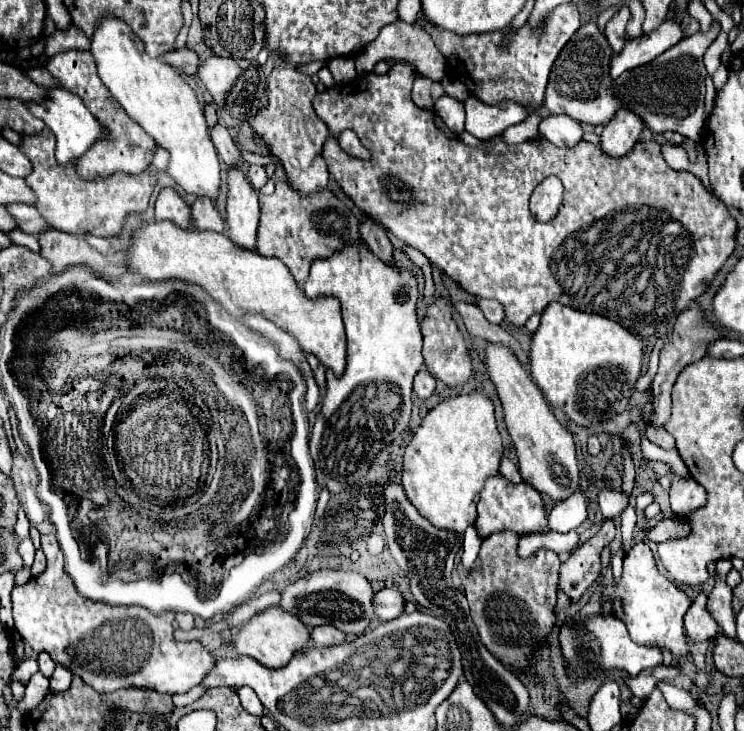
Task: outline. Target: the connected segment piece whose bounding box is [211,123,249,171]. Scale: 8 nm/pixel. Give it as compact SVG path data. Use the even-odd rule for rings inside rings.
M215 125L211 129L211 139L217 147L217 153L221 157L221 161L227 165L227 167L243 167L243 171L247 171L249 163L243 159L243 153L237 149L233 137L229 135L229 131L223 127L223 125Z

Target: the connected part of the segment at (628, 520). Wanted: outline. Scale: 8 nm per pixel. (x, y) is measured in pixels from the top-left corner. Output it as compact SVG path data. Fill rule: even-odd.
M627 507L621 513L621 531L623 531L623 553L627 553L633 547L633 529L637 521L637 511L633 507Z

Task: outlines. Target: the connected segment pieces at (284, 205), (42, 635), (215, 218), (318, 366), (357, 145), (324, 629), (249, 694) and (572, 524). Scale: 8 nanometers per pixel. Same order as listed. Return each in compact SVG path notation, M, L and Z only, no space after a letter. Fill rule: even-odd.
M281 179L275 183L273 195L259 195L259 203L261 221L257 235L257 253L283 261L299 287L307 281L313 261L327 259L347 245L363 243L359 221L353 215L351 207L345 201L337 199L329 189L321 191L319 195L301 197L299 193L291 191L285 179Z
M55 533L41 535L41 549L43 549L43 553L45 553L45 557L47 557L47 569L45 569L45 573L39 575L39 577L31 577L29 583L25 583L23 587L15 587L13 593L11 593L11 597L13 597L15 629L19 631L19 635L23 637L23 641L29 643L37 653L47 651L57 663L61 663L63 667L67 667L69 671L73 671L73 675L83 677L83 681L89 683L91 687L95 687L95 691L99 691L99 693L113 693L113 691L117 691L117 689L125 689L125 687L131 687L131 685L135 685L135 687L151 687L151 689L155 689L155 691L159 689L161 693L187 693L191 687L203 683L203 679L205 679L205 677L209 675L209 671L215 667L215 657L213 657L213 653L211 653L209 649L205 649L199 641L179 643L179 641L173 639L173 625L171 625L171 621L175 619L175 613L167 611L167 613L161 613L161 615L153 615L153 613L149 613L149 611L143 609L143 607L121 607L121 605L109 605L109 603L95 603L95 601L91 601L91 599L79 595L77 589L75 589L73 579L65 573L63 553L61 553L61 549L59 549L59 545L57 545Z
M197 197L197 201L191 205L191 211L193 211L197 229L207 229L215 233L225 231L225 217L221 215L221 209L209 197Z
M305 355L305 357L307 357L307 361L309 361L311 369L313 369L313 375L315 375L315 381L317 381L319 389L323 391L325 389L325 367L323 367L323 363L315 355Z
M351 130L343 131L338 139L337 143L341 145L341 149L345 151L345 153L349 153L351 157L361 157L361 159L369 159L369 151L361 145L361 141L359 141L359 137L355 135L355 133Z
M319 625L311 629L311 641L315 647L329 647L339 645L345 641L345 633L335 629L333 625Z
M244 686L238 689L239 699L241 699L241 705L247 713L251 715L263 715L263 705L257 701L257 695L250 687Z
M577 487L577 491L569 499L557 503L549 513L551 531L569 533L581 527L581 523L587 519L587 497L589 497L589 491L583 487Z

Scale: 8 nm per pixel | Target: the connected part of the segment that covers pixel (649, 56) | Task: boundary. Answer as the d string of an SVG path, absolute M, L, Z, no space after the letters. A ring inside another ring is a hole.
M667 19L661 23L659 29L655 29L651 35L641 35L635 39L635 43L627 43L621 53L613 55L609 75L611 79L617 79L621 73L631 71L639 65L645 65L659 57L663 51L673 47L683 39L681 27L675 19Z

